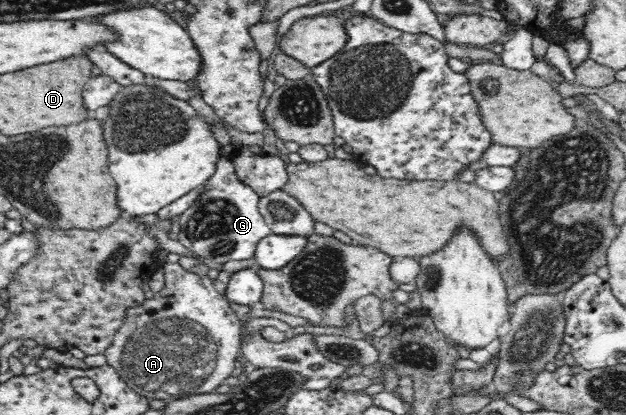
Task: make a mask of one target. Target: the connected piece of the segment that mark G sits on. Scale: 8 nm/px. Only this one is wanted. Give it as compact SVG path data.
M223 154L217 157L213 174L201 187L198 199L174 218L173 226L179 225L179 232L175 231L177 240L187 250L215 264L253 258L258 242L272 233L258 209L258 194L239 180L230 159Z

